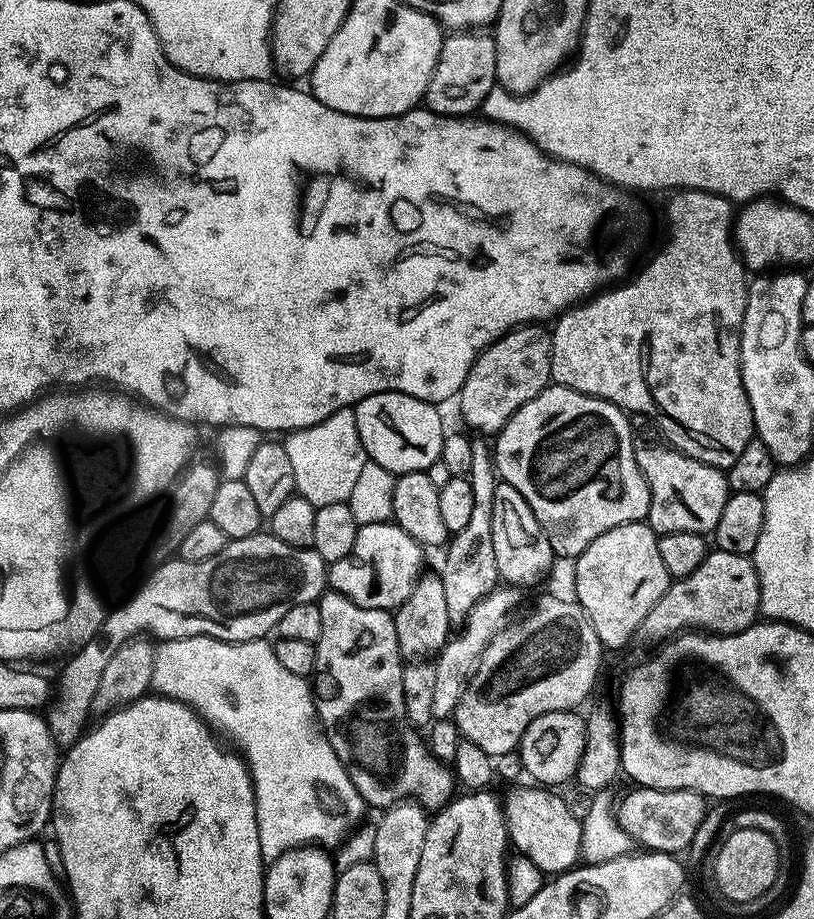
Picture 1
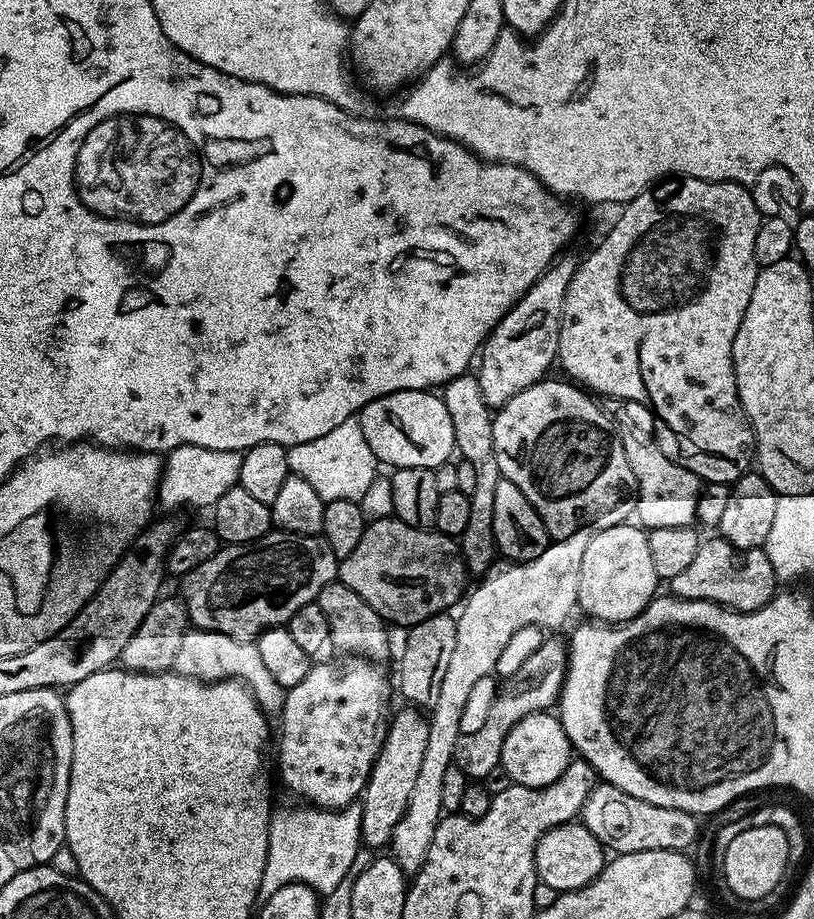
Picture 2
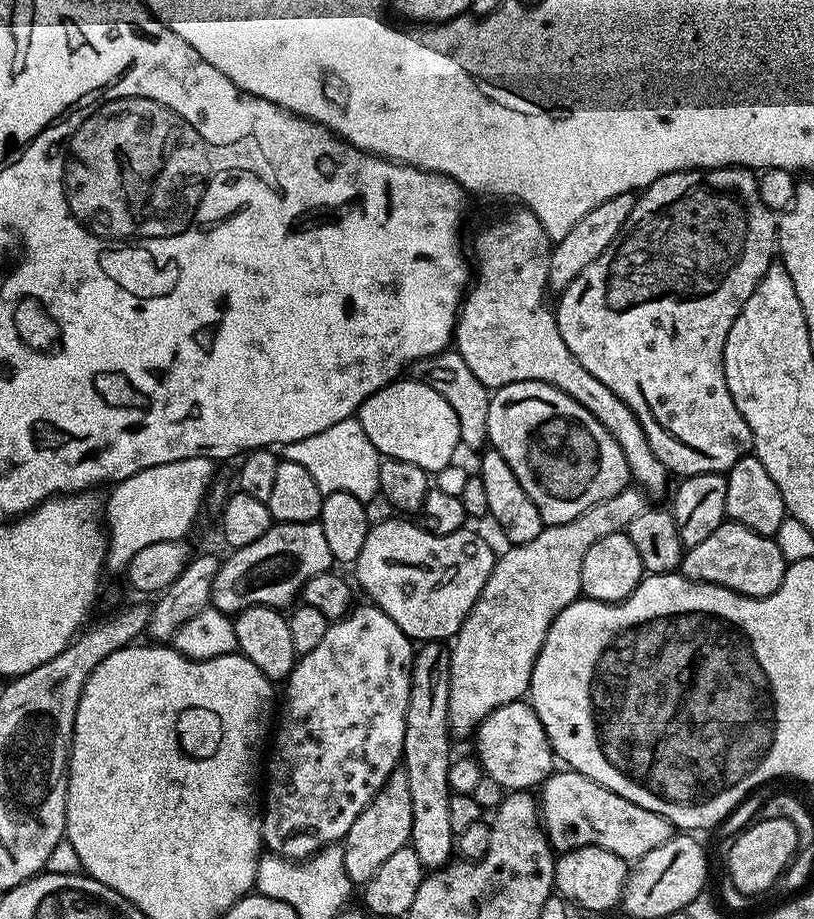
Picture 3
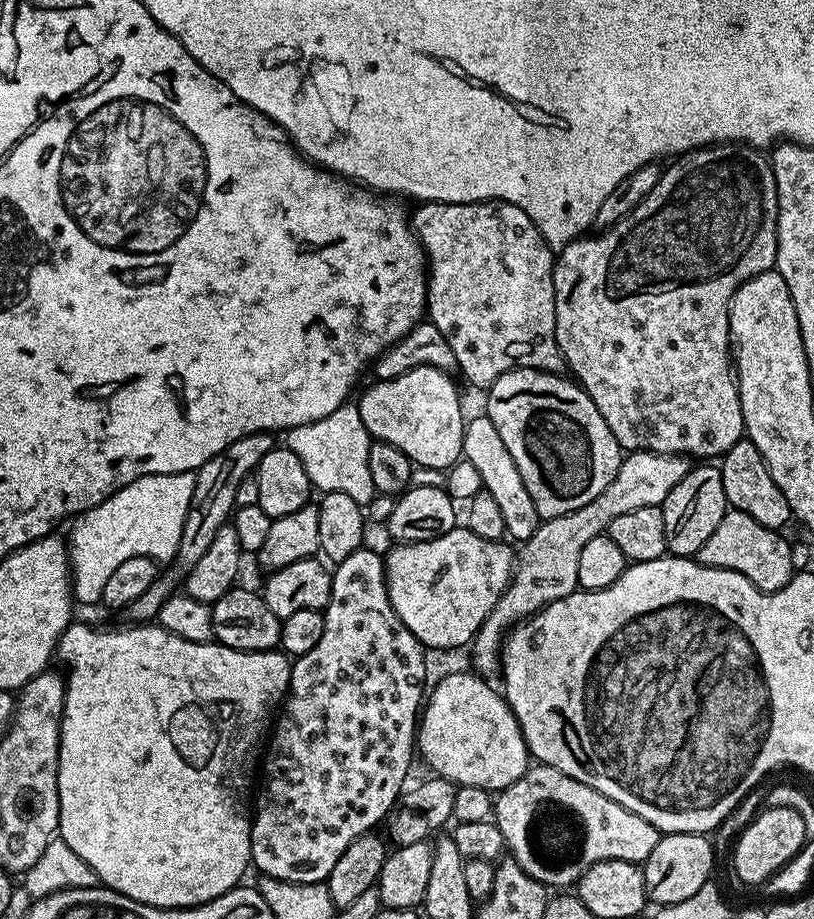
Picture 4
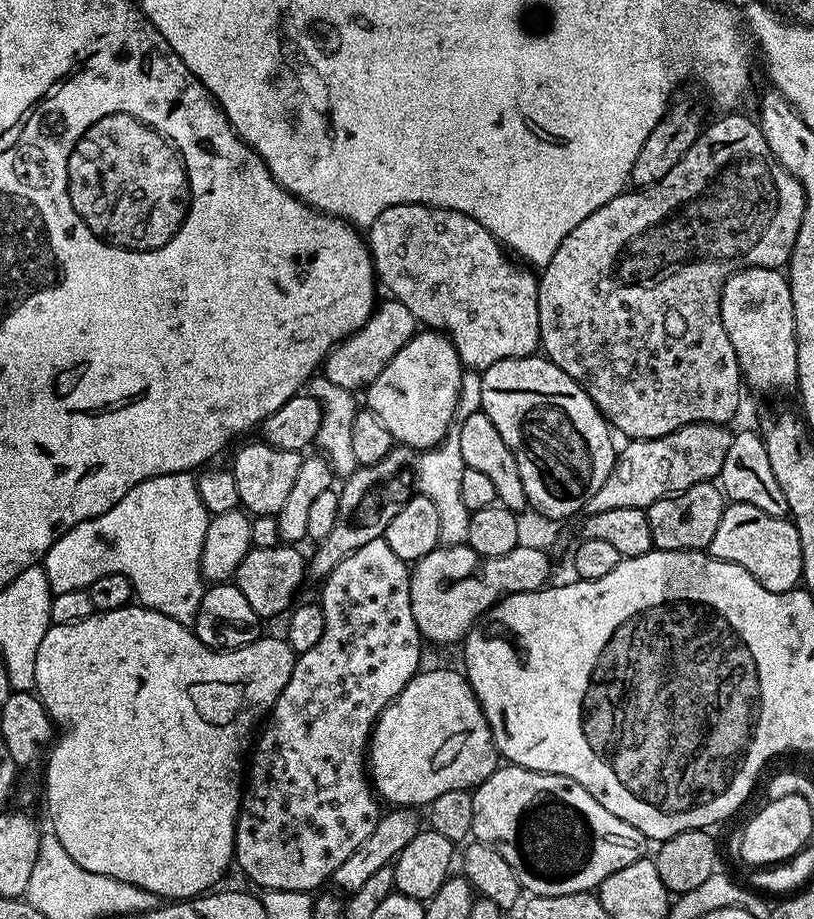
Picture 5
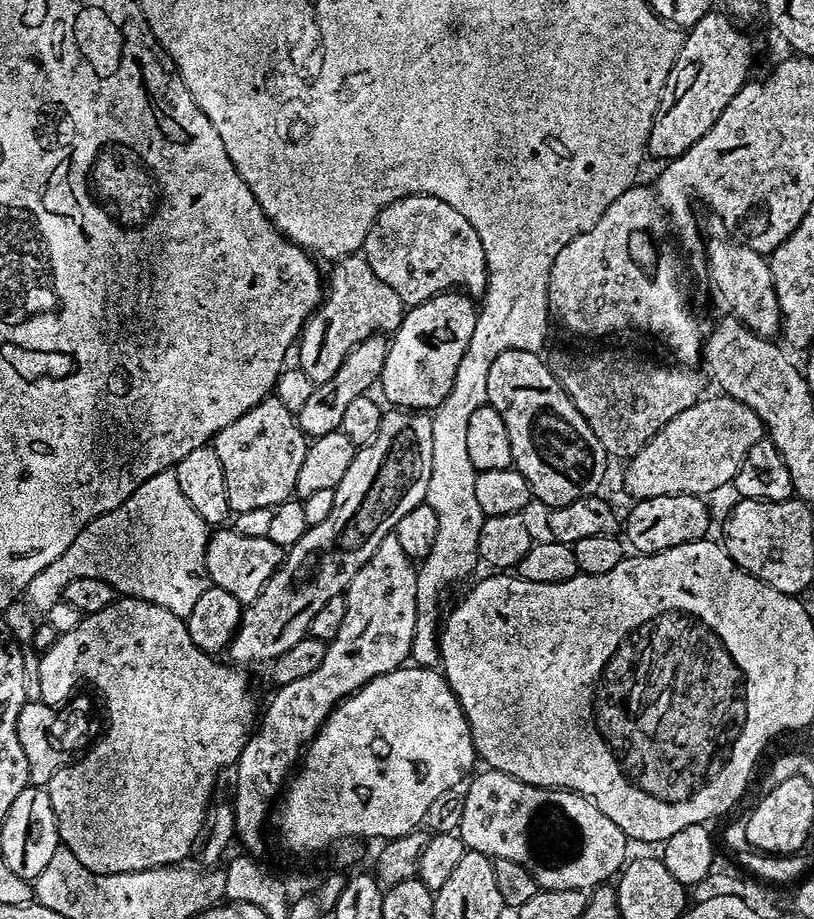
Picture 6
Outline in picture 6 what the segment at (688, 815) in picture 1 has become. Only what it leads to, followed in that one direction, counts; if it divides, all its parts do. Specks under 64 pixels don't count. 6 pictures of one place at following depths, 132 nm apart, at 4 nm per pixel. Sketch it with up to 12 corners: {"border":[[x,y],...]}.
{"border":[[477,771],[465,849],[591,890],[628,835],[587,796]]}

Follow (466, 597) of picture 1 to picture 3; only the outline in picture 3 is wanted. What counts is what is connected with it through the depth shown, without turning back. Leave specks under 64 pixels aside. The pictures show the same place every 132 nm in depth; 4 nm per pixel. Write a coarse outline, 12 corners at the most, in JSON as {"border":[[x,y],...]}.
{"border":[[459,352],[410,364],[411,379],[442,394],[461,445],[488,444],[489,388]]}

